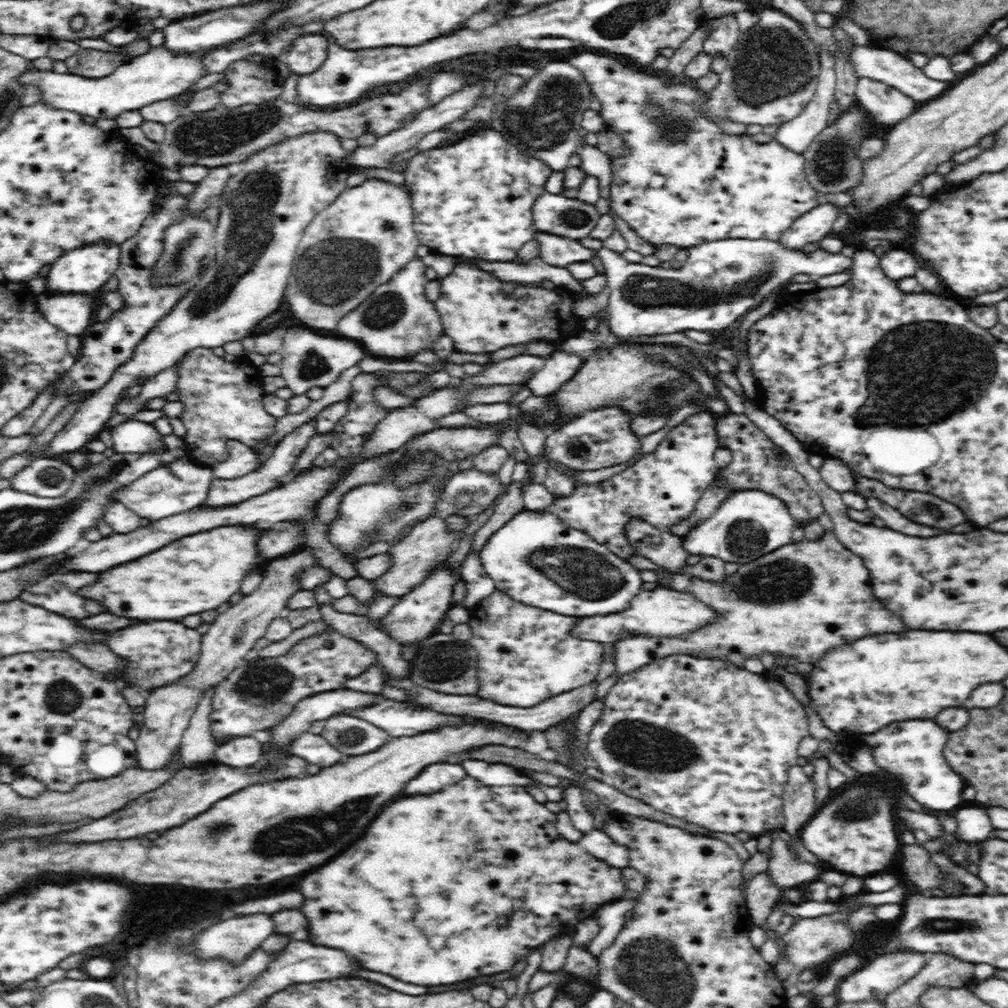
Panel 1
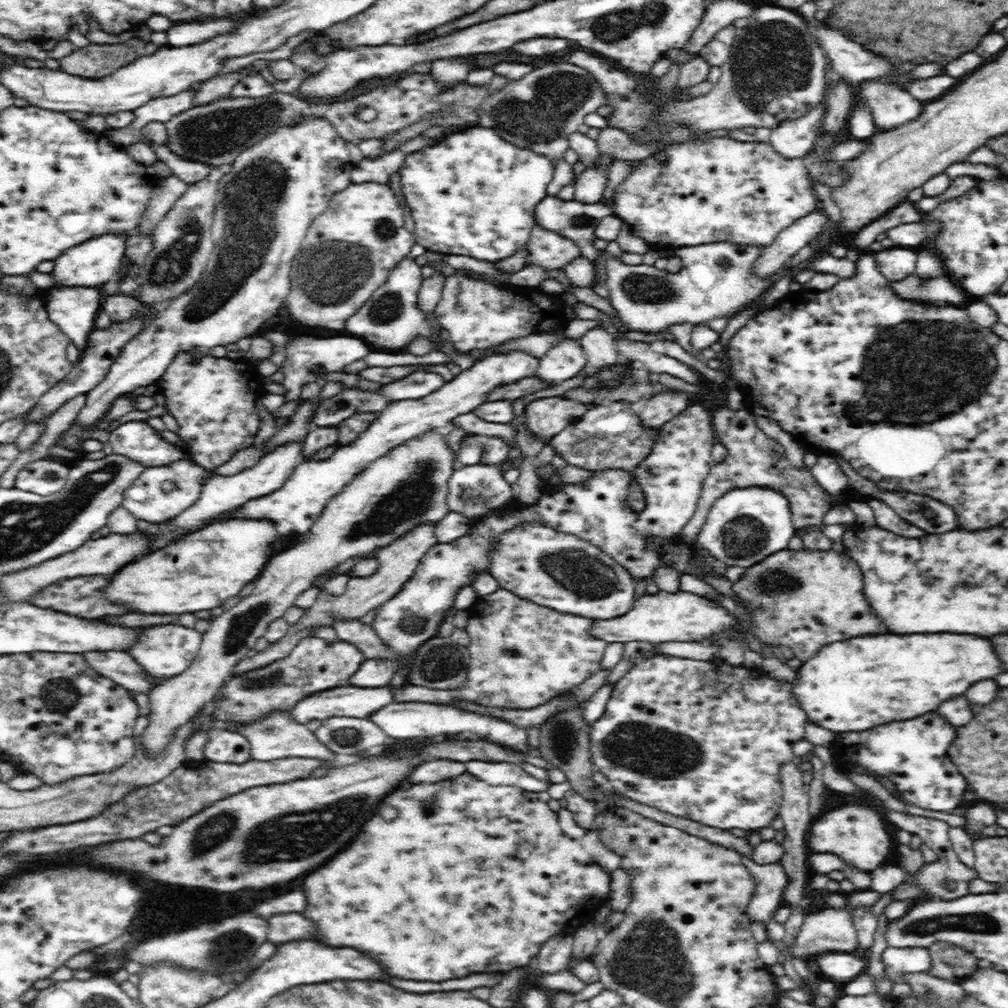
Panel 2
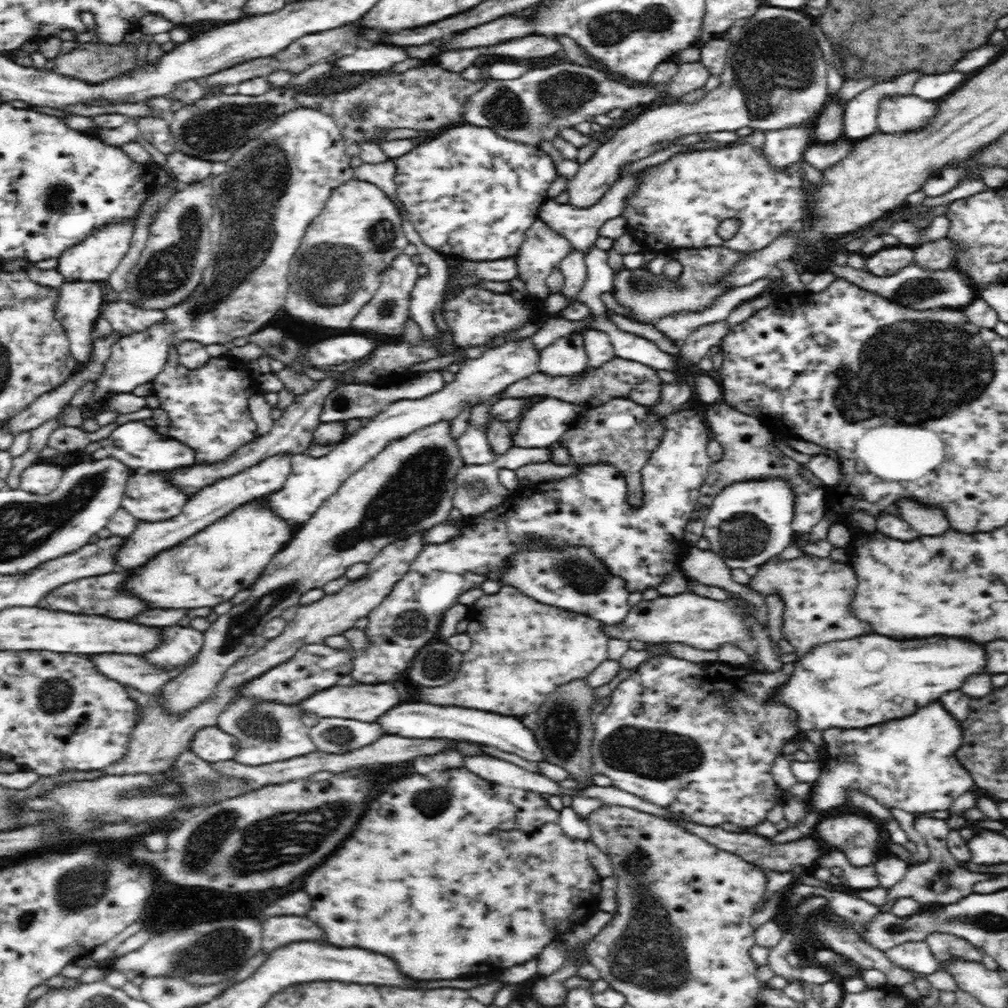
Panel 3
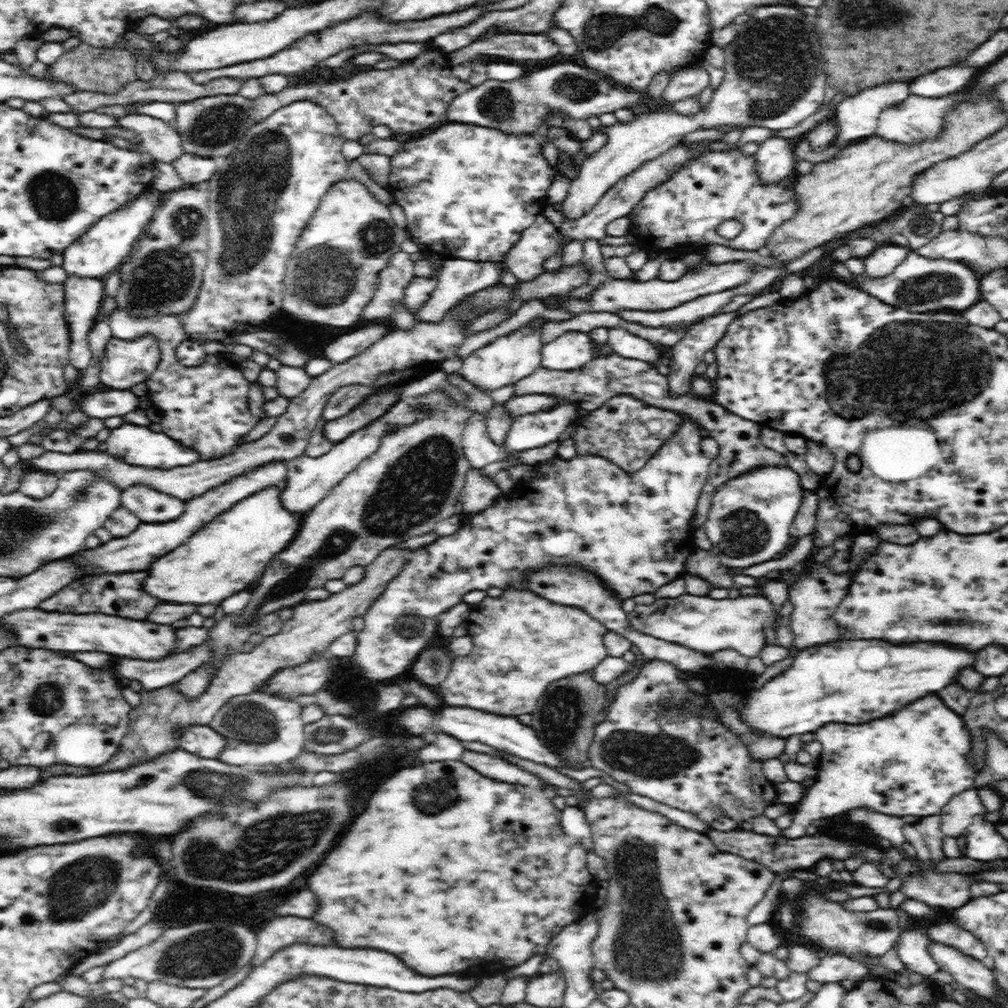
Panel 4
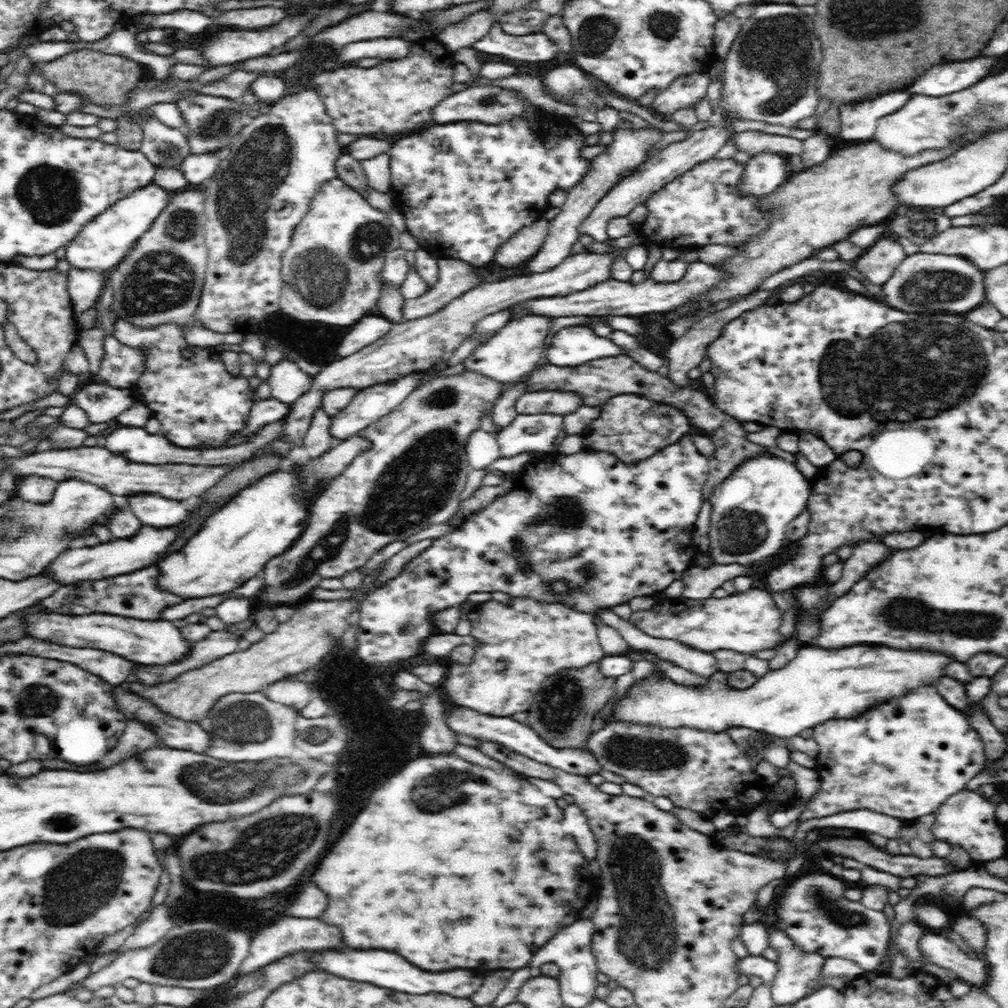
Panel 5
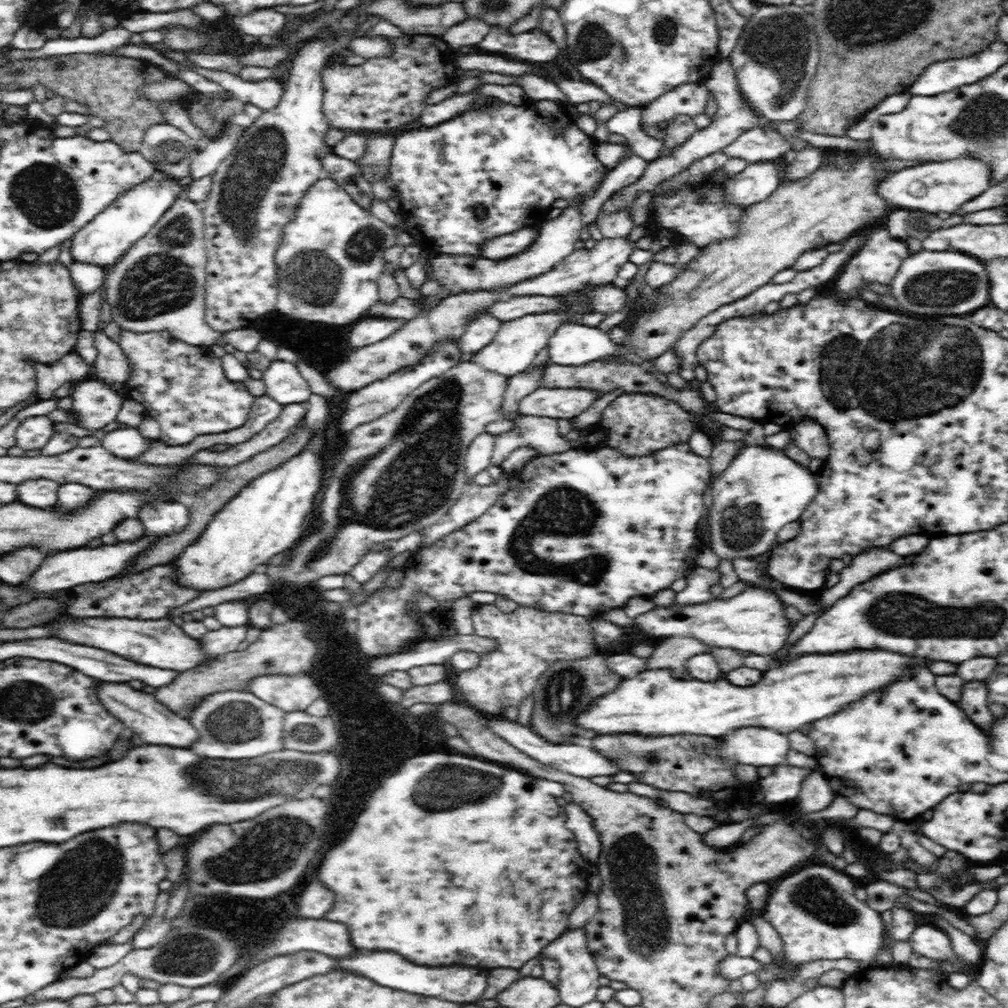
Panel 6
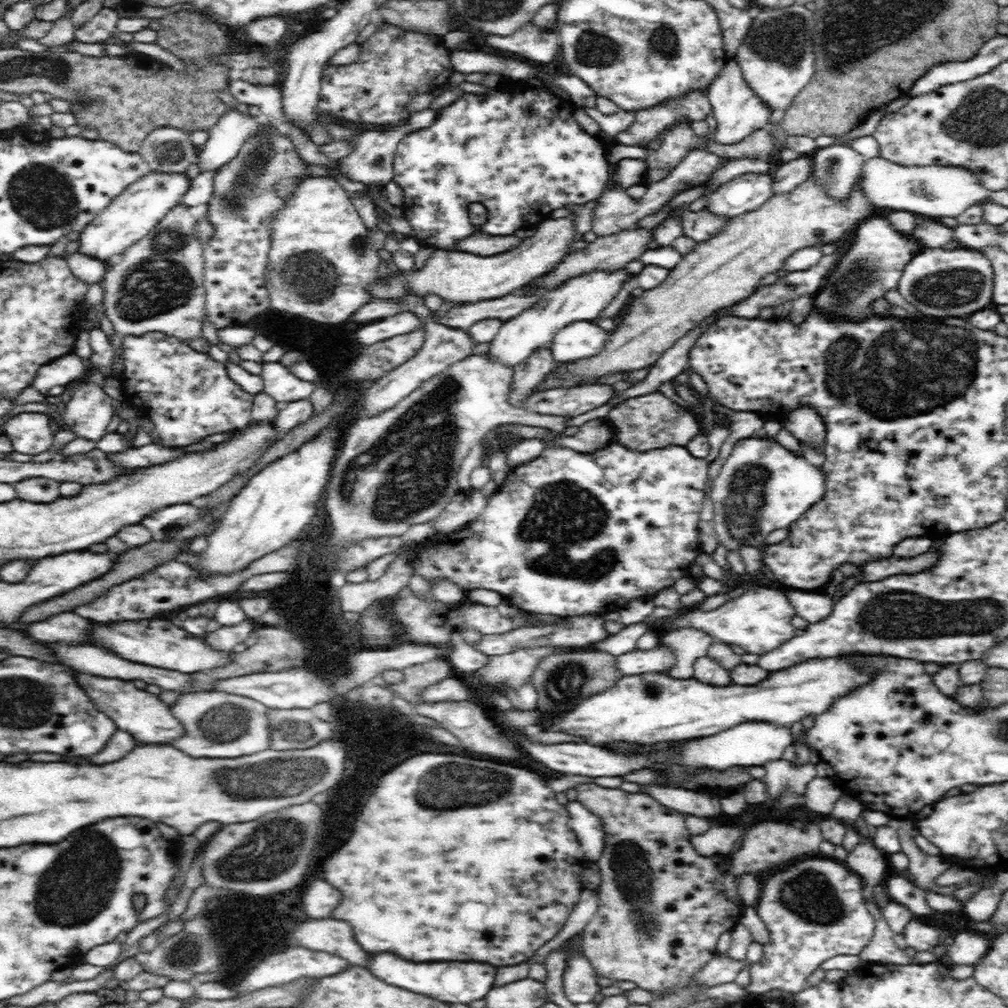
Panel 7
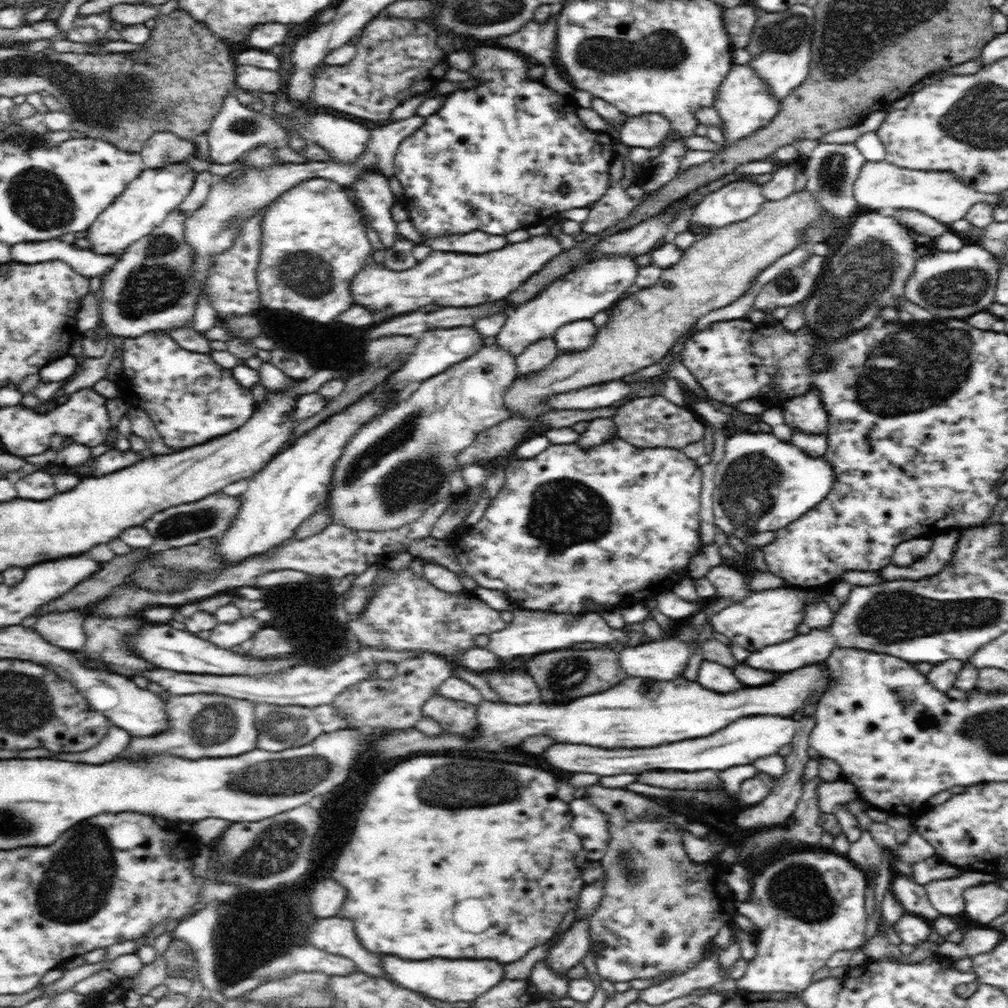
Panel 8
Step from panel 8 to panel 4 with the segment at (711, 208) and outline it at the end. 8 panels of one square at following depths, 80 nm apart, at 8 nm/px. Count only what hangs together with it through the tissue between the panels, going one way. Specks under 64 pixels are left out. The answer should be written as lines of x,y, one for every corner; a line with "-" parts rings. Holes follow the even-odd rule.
774,136
759,144
759,150
754,154
756,174
764,184
778,184
794,172
795,163
798,159
792,146
794,146
794,141
792,141
792,139
784,139

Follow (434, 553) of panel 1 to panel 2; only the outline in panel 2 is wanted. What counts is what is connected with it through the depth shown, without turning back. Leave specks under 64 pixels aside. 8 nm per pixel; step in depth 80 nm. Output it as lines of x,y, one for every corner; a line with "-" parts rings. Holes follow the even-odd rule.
421,523
420,526
415,526
408,531
408,534
381,548
375,554
374,558
378,561
378,568
376,568
374,574
370,574
363,579
351,577
346,590
338,596
328,594
320,589
316,602
310,608
304,608
304,614
300,616
300,619
288,626
286,636
283,636
276,643
270,643
265,650
258,651
252,658
245,657
232,670
230,677
260,670
261,667
270,666
278,660
287,658
292,653
293,648
304,638
316,638
316,630
320,627
332,627
334,630
333,625
336,621
358,620
371,610
378,609
381,604
394,597
407,581
411,580
415,570
422,564
422,558
435,545
438,545
438,542
434,540
434,524

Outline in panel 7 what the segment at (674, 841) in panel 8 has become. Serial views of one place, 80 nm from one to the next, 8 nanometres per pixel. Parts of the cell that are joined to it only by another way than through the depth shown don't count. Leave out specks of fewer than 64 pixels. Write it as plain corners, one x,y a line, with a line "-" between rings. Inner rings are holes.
582,784
576,792
577,801
601,818
605,832
605,847
597,860
601,874
601,883
597,888
599,907
582,932
583,954
598,976
615,982
635,982
649,992
664,992
672,986
688,984
690,976
703,969
704,964
717,954
716,944
720,934
731,930
743,913
744,905
740,902
735,882
740,874
758,876
782,868
792,860
812,856
824,840
816,820
808,820
804,828
764,820
764,824
754,824
743,834
744,846
730,860
720,856
704,858
694,851
690,843
693,831
685,825
686,815
661,805
650,795
602,788
598,784
-
718,866
724,866
726,872
718,872

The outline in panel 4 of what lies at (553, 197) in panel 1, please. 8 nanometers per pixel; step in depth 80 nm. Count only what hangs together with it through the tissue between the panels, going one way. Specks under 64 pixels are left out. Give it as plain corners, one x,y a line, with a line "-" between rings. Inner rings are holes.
702,140
700,142
694,142
692,144
683,144
680,142
676,146
672,145
672,149
666,150
663,154
660,154
659,158
654,158
649,162
646,162
643,166
635,169
632,173
624,176
619,182
616,182
604,197
600,199
594,205
594,208
588,214
582,215
582,218
578,220
566,220
561,212
556,212
554,208
548,204
544,209
543,216
555,225
557,231
561,234
565,234
570,240
579,240
583,244
594,243
602,240
608,236
606,233
608,224
615,222
617,219
626,217
628,218
632,214
632,209
639,203
644,196
652,191
654,187
661,186
666,180
670,178
678,168
683,167
686,163
689,163
692,159
700,158
702,154
708,154
712,151
704,151
703,148
710,148
710,145
714,142
720,142
720,140

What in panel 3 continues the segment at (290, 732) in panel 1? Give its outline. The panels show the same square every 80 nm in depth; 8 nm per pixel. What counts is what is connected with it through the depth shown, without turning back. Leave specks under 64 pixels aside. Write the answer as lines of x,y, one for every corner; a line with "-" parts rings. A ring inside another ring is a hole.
343,682
336,686
321,690
312,694
299,704
303,712
313,712
318,716
358,719
362,722
376,722
388,708
394,708
400,704
400,696
394,686
380,684
380,686
357,685
351,682

